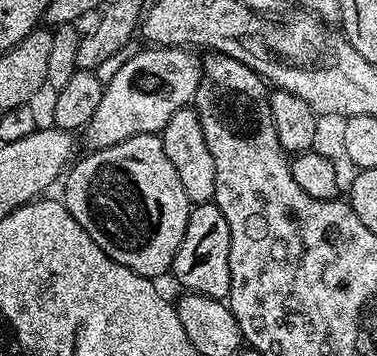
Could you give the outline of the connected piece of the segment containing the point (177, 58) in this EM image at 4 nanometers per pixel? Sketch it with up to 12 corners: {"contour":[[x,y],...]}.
{"contour":[[148,45],[105,82],[89,148],[163,132],[201,60]]}

